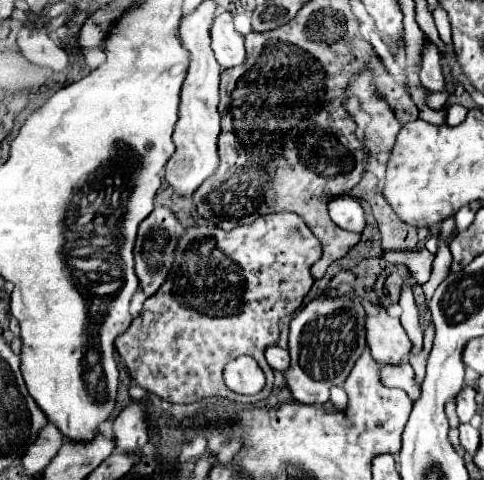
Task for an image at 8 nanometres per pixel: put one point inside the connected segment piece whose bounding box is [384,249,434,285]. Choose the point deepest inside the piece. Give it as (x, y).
(419, 262)

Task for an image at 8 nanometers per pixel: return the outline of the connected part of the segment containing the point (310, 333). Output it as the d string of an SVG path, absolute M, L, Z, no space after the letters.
M316 297L292 317L288 333L290 367L284 371L284 379L294 401L310 405L328 403L330 387L346 381L366 347L364 317L366 311L360 303L350 303L340 297Z

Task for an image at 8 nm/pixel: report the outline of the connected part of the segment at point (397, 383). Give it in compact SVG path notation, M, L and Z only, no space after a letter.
M409 357L396 367L392 367L388 363L380 365L380 383L384 383L384 387L400 387L400 389L404 389L410 395L412 401L416 401L418 395L420 395L420 387L414 383L414 370Z

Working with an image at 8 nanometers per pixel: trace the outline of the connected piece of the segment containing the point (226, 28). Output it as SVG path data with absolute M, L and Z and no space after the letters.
M228 11L220 13L214 19L210 37L212 37L212 51L222 69L236 67L244 61L244 37L234 29L234 19Z

